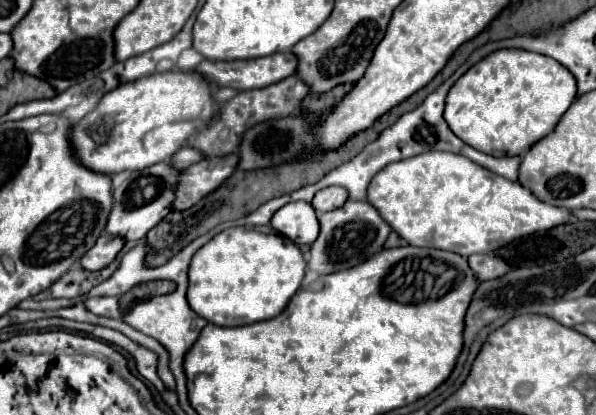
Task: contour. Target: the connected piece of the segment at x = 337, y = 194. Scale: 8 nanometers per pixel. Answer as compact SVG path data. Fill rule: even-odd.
M326 187L314 195L312 207L316 209L316 213L324 213L338 209L340 205L344 205L346 199L348 199L348 191L344 187Z

